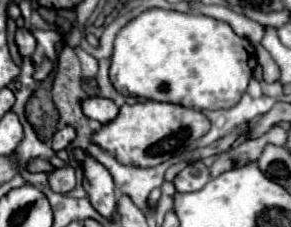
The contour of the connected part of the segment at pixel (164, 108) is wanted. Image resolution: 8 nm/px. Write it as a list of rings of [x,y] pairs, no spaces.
[[[138,102],[138,104],[124,104],[114,120],[102,124],[98,132],[92,134],[92,142],[96,142],[102,150],[116,156],[116,160],[124,166],[158,166],[172,156],[178,156],[178,144],[194,144],[200,136],[210,130],[208,118],[192,108],[184,108],[178,104],[166,102]]]

